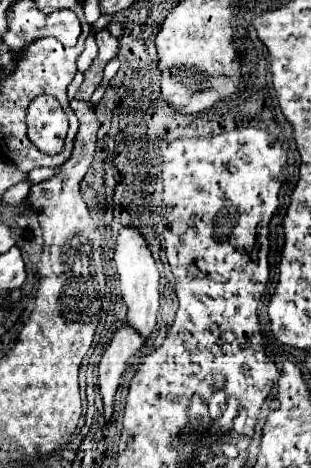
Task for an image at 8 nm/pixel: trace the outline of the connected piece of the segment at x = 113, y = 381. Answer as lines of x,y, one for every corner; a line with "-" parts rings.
124,324
120,330
116,330
114,338
110,340
110,346
102,354
102,360
98,364
98,386
104,400
104,418
110,420
112,408
114,408
114,394
118,390
120,378
128,366
128,360
140,350
142,338

